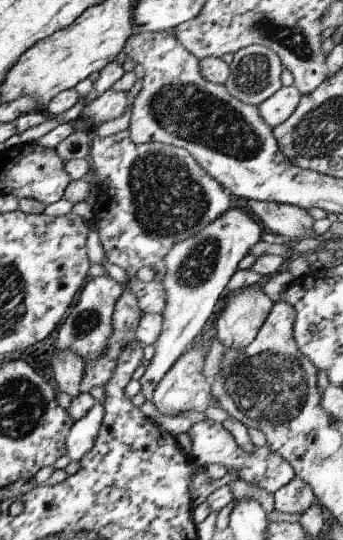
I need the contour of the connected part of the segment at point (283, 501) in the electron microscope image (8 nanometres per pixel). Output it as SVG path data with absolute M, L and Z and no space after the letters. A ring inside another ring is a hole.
M297 477L275 489L273 499L273 508L281 513L303 513L309 505L317 501L311 488Z

